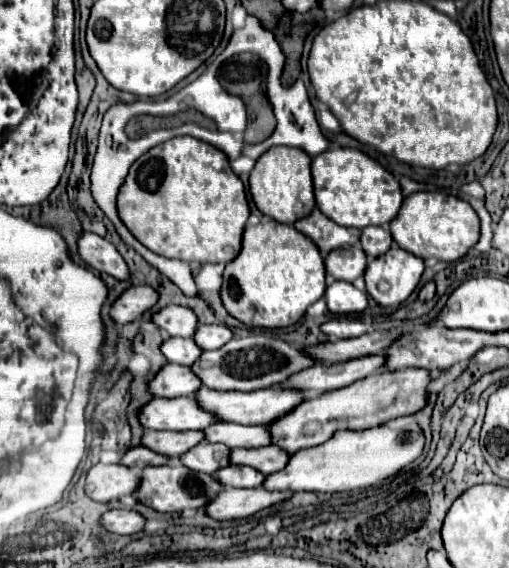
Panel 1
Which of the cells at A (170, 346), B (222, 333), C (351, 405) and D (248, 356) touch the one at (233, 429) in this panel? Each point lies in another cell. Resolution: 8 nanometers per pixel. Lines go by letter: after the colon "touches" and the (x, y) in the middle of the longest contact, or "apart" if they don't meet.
A: apart
B: apart
C: touches (272, 434)
D: apart

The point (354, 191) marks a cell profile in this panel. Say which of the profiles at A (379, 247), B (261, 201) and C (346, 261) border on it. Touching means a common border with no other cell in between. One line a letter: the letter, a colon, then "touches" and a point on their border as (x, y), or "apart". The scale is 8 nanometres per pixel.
A: touches (374, 225)
B: touches (312, 183)
C: apart

